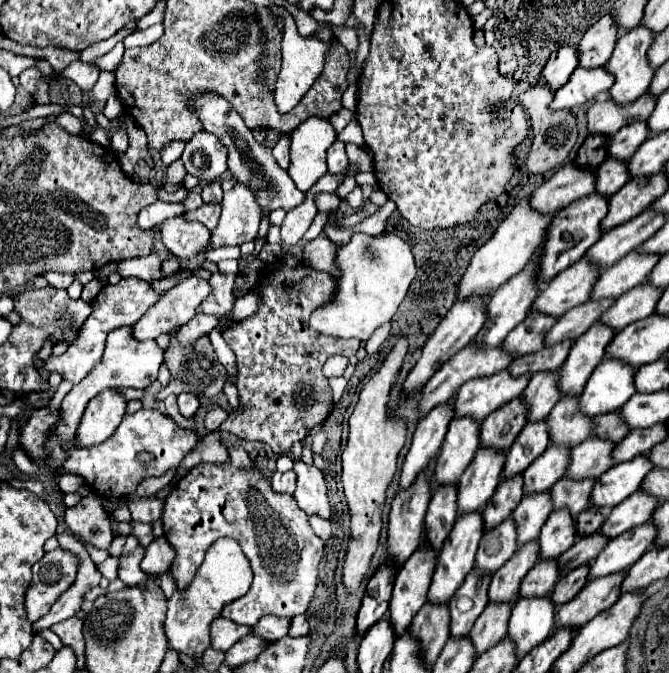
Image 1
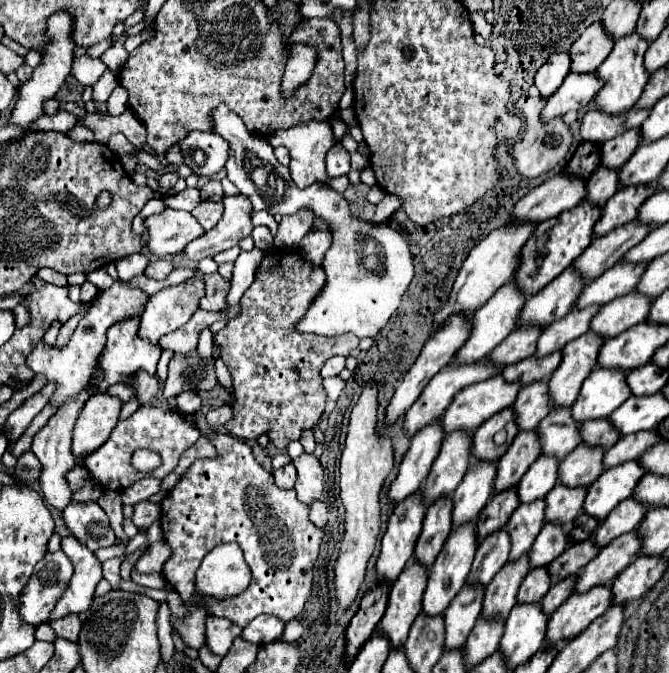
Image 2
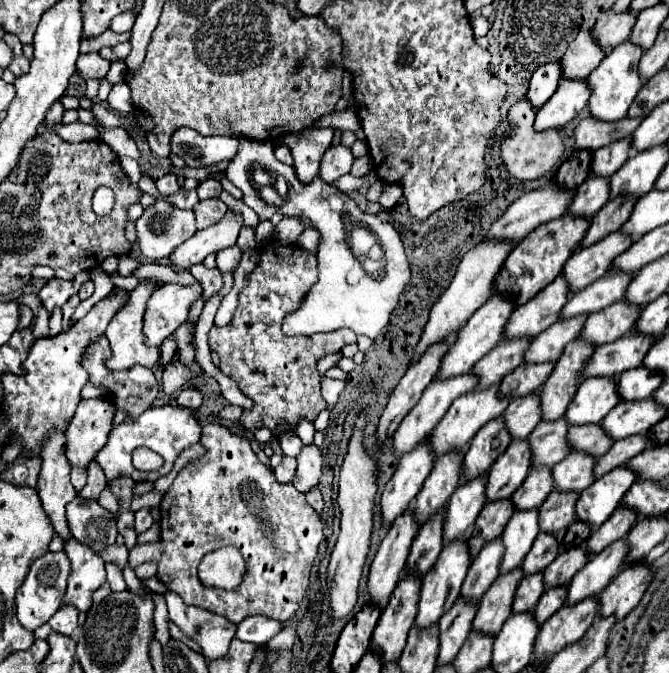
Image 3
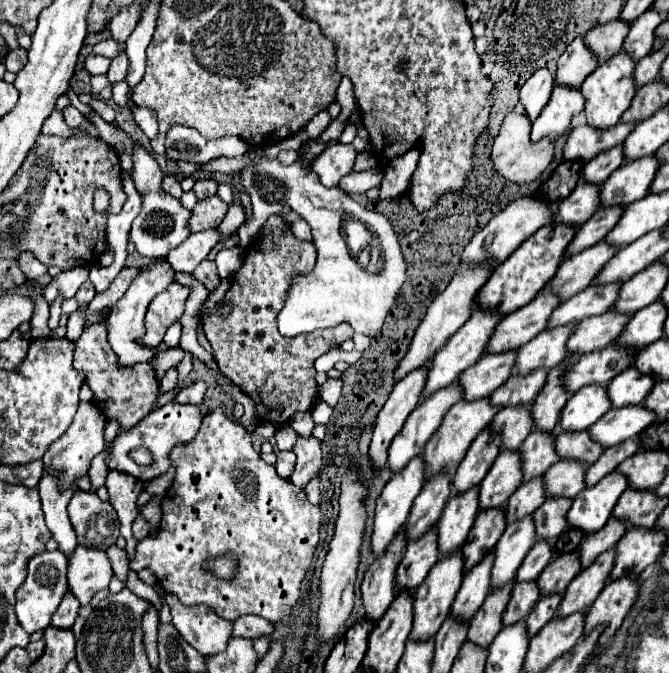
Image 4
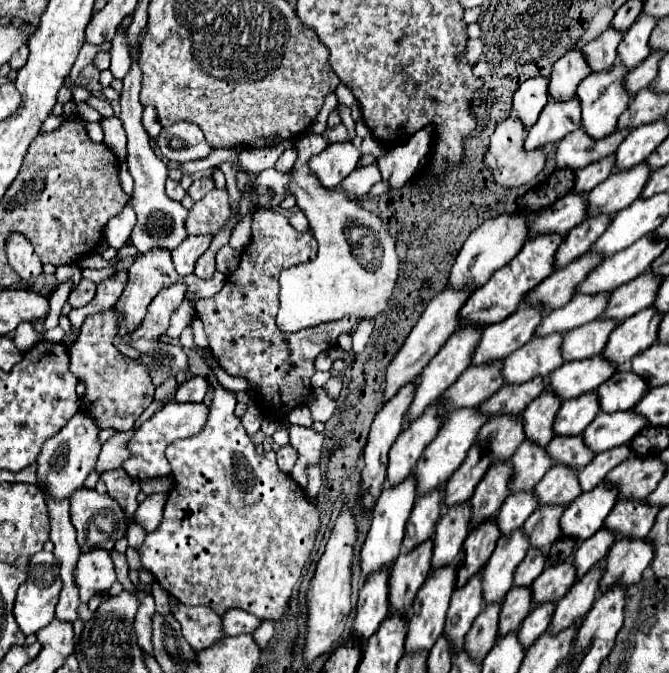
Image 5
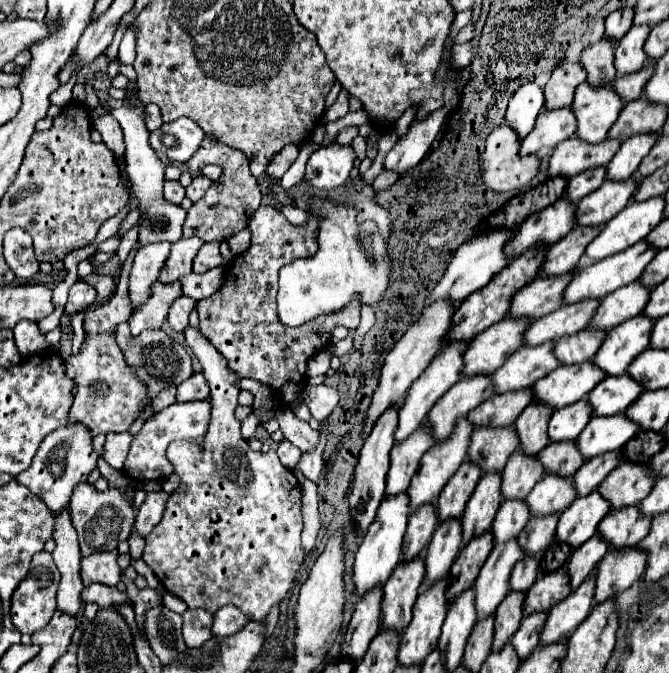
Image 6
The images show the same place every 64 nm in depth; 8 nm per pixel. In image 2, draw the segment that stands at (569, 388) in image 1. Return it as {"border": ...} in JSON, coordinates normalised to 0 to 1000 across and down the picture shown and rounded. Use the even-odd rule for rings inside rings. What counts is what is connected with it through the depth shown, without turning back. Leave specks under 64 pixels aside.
{"border":[[[879,490],[873,499],[843,514],[840,541],[834,544],[834,550],[825,556],[819,568],[825,603],[855,603],[858,600],[870,568],[891,547],[891,529],[900,511],[903,511],[903,502]]]}

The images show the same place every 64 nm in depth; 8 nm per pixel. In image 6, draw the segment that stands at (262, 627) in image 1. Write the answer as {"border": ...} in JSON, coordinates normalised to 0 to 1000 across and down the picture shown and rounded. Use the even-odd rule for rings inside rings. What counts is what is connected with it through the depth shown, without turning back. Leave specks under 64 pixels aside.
{"border":[[[335,900],[320,912],[320,942],[323,945],[347,945],[359,939],[374,918],[353,900]]]}

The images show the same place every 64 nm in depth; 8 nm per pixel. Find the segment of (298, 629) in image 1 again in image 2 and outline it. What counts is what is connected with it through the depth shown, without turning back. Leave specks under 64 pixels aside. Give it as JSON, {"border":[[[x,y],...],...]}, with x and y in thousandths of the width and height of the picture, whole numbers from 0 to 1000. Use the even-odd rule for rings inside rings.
{"border":[[[439,918],[439,921],[433,921],[430,927],[428,927],[428,936],[425,936],[425,951],[430,951],[430,954],[442,954],[448,945],[451,945],[451,939],[454,939],[454,933],[451,933],[451,924],[445,921],[445,918]]]}

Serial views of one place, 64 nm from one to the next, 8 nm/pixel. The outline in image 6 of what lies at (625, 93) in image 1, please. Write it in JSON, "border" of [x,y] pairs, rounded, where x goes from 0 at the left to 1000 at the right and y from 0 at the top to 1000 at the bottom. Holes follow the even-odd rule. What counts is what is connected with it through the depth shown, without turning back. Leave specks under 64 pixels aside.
{"border":[[[870,122],[861,131],[855,160],[864,175],[861,199],[882,214],[894,214],[906,208],[909,193],[933,160],[933,149],[918,137],[915,125],[906,125],[903,131],[888,131],[879,122]]]}

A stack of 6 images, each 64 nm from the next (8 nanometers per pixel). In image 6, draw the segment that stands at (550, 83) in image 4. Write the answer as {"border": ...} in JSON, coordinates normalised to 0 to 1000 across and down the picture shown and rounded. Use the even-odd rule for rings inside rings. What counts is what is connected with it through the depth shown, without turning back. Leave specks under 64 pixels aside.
{"border":[[[786,122],[768,137],[756,166],[756,181],[765,184],[765,190],[771,190],[777,205],[783,205],[798,190],[801,172],[807,169],[810,158],[813,158],[813,134],[798,122]]]}

